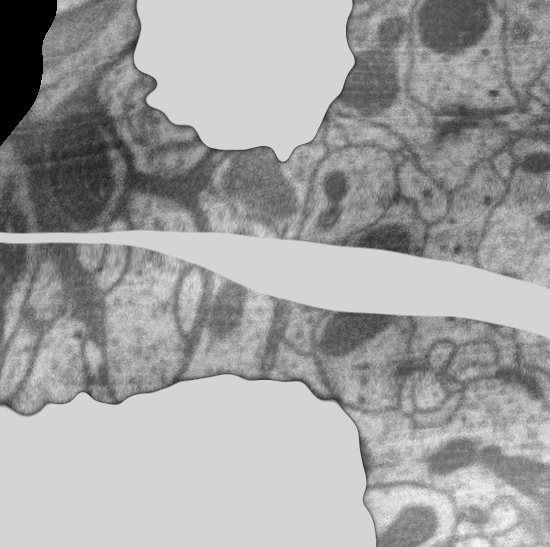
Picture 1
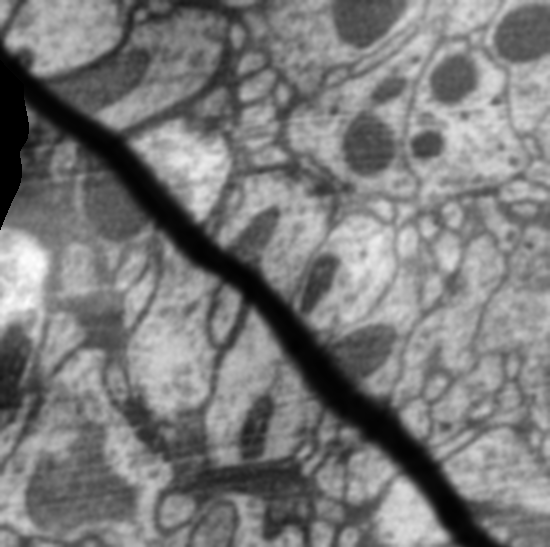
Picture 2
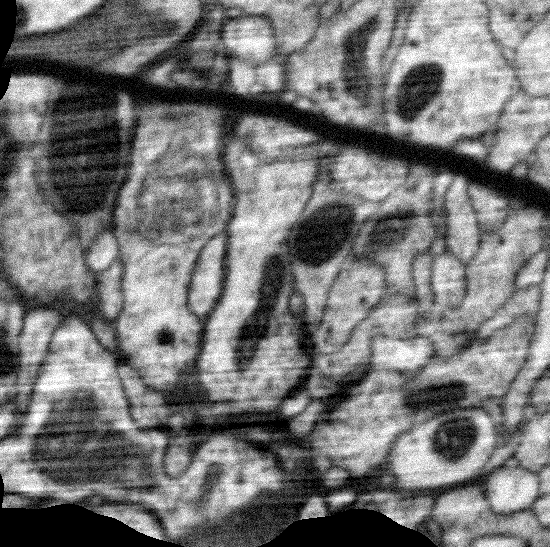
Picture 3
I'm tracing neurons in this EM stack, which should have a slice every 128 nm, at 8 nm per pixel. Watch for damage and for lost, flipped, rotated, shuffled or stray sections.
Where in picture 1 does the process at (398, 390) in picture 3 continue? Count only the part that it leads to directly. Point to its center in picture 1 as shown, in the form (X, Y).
(504, 441)

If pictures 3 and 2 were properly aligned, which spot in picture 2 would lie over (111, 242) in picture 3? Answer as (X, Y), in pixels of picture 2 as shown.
(138, 273)

